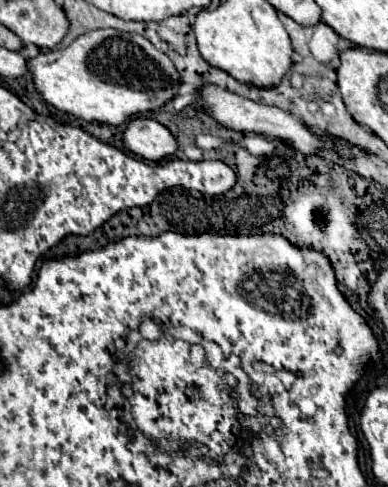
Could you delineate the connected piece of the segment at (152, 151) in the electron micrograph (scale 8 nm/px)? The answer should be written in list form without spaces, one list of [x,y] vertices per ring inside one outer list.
[[[152,118],[132,120],[128,130],[124,132],[124,142],[134,154],[154,162],[174,156],[180,148],[174,134]]]

